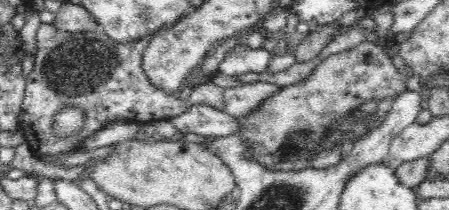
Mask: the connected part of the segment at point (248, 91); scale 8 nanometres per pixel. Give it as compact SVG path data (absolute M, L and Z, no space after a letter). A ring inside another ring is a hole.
M41 23L36 34L36 55L33 70L26 76L27 84L25 87L25 96L22 102L22 113L20 129L25 133L25 141L34 152L36 158L42 161L48 161L47 156L62 156L74 153L80 150L84 141L96 133L96 131L104 128L108 121L117 119L125 119L138 124L145 122L156 123L162 120L168 120L172 117L178 117L182 113L186 113L192 105L209 105L218 111L223 111L228 115L234 115L236 118L248 115L254 111L260 104L273 93L276 93L281 87L273 83L266 83L263 80L243 84L238 87L223 88L214 84L207 79L198 85L193 85L191 94L185 98L178 98L165 92L159 87L150 83L148 76L142 67L143 51L148 47L154 34L160 30L167 30L176 23L168 23L160 27L154 33L142 37L142 39L134 39L130 43L118 43L115 39L108 37L103 31L90 30L85 32L58 31L53 24ZM72 104L82 109L86 114L84 117L84 127L78 133L72 133L64 139L59 139L53 135L51 125L56 112L59 112L64 106Z

